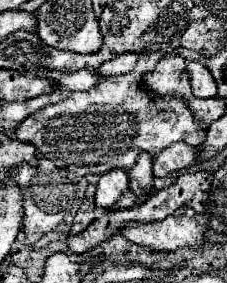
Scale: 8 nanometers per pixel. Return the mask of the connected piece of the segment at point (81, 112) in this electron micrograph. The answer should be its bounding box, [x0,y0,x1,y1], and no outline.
[16,52,206,176]

